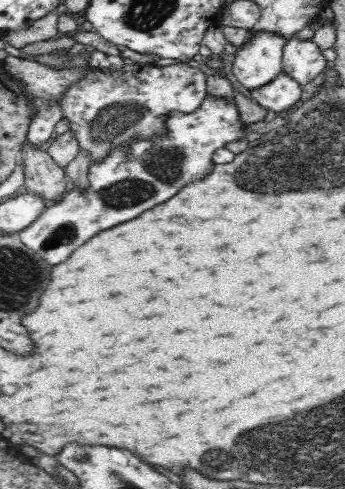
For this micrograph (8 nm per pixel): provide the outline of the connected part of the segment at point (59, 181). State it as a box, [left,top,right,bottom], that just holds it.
[21,142,70,202]

